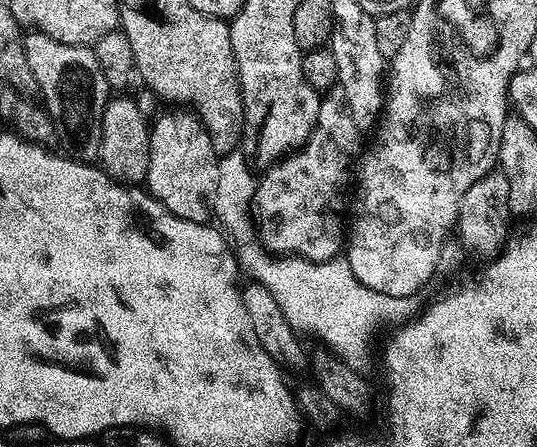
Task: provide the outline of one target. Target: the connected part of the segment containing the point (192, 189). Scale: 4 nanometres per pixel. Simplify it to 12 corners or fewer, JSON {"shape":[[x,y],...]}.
{"shape":[[198,113],[149,125],[145,182],[173,215],[210,222],[219,157]]}

